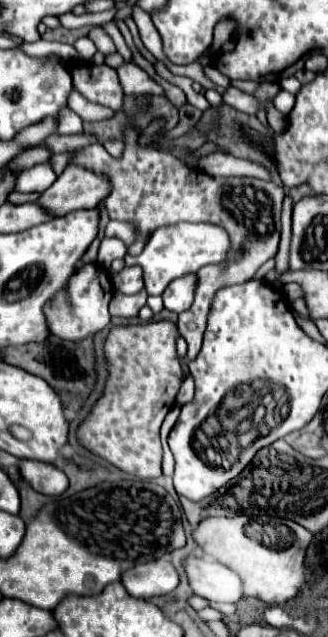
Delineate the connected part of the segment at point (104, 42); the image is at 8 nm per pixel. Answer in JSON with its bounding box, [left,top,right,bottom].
[89,27,117,55]

